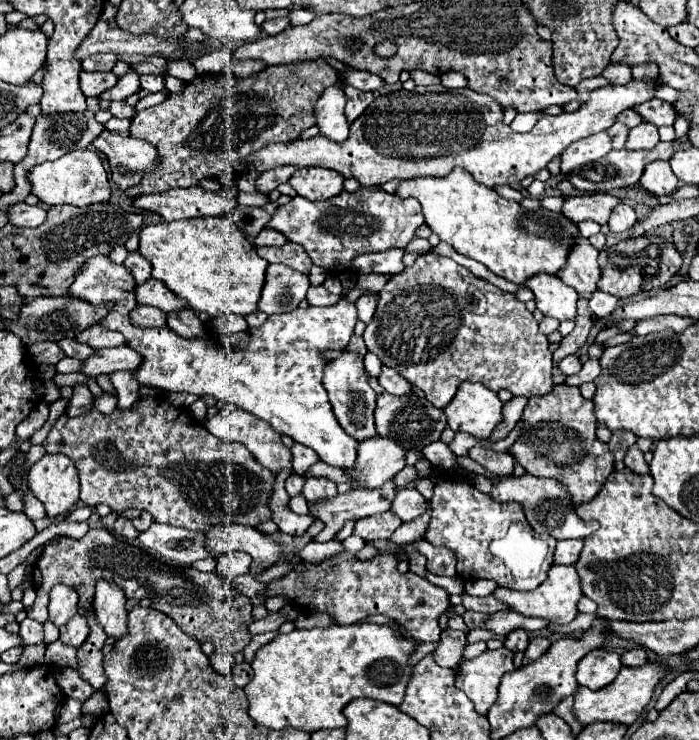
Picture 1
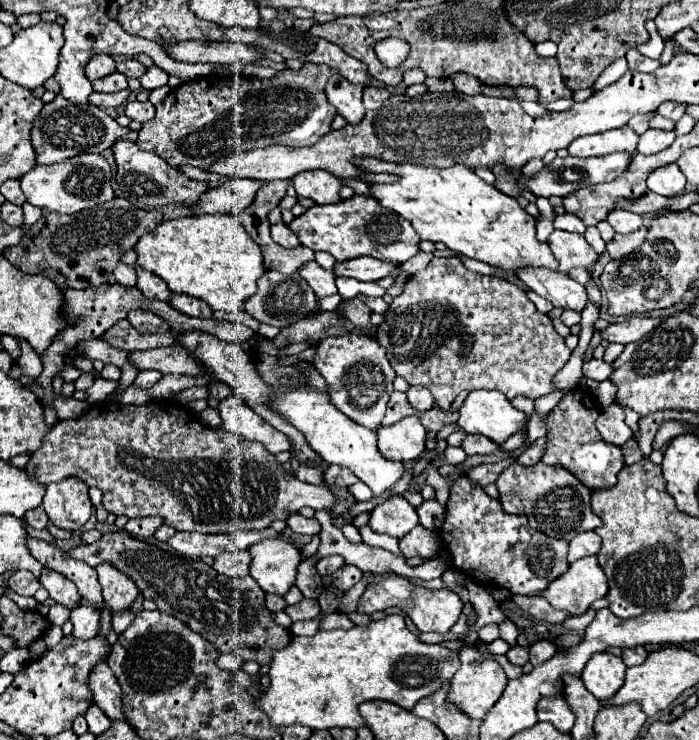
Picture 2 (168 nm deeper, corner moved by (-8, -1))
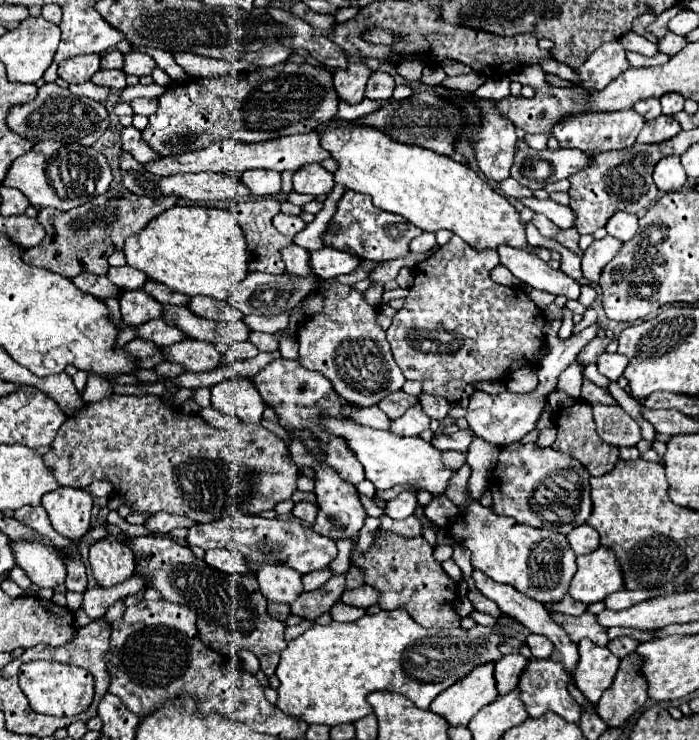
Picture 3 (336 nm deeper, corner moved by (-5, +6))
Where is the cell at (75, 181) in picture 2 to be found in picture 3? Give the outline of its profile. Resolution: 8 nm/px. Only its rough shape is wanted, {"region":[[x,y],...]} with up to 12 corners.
{"region":[[52,140],[4,180],[32,206],[70,210],[104,194],[104,154]]}

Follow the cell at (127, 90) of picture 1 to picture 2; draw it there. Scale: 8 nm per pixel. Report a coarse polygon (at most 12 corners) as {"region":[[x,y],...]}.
{"region":[[129,89],[119,93],[89,95],[89,103],[97,107],[119,107],[127,103]]}

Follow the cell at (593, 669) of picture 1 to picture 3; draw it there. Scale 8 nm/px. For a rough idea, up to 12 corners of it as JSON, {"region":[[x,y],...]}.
{"region":[[578,644],[578,690],[592,704],[620,666],[606,646]]}

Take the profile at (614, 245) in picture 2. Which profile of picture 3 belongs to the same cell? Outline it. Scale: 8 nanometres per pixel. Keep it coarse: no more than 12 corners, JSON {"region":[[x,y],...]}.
{"region":[[594,240],[582,256],[582,274],[598,282],[602,268],[618,254],[622,240]]}

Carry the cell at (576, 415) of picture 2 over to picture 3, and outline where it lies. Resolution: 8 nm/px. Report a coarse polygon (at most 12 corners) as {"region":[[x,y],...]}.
{"region":[[584,400],[556,414],[554,450],[592,476],[614,470],[618,448],[600,440]]}

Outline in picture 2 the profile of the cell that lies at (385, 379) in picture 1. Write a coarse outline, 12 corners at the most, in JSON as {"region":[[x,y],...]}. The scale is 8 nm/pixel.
{"region":[[419,385],[407,391],[409,403],[417,411],[435,405],[431,391]]}

